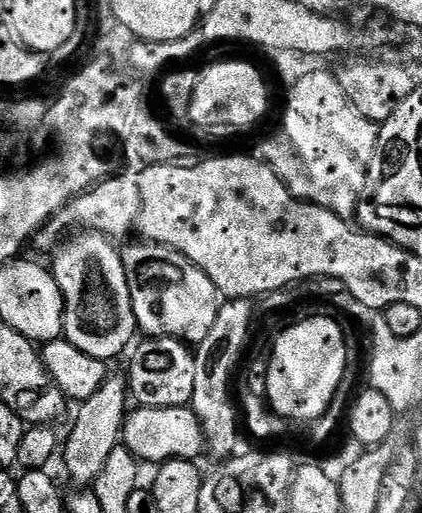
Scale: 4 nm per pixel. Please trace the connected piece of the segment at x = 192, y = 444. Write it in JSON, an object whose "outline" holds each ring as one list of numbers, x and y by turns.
{"outline":[[135,407,127,415,122,426,124,446,139,462,146,460,153,466,161,466,167,460,197,461,198,455,208,448,208,441,202,433,200,422,196,418,193,407,184,408,144,408]]}

